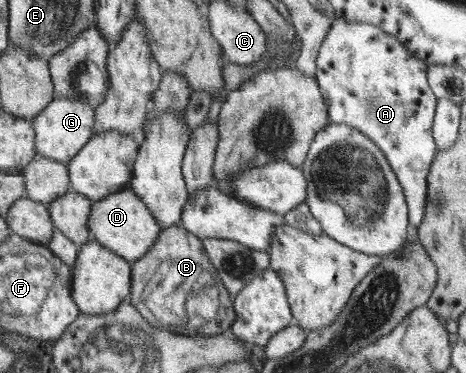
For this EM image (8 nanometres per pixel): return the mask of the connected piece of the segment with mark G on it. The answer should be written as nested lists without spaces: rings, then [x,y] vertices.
[[[56,97],[47,109],[35,117],[33,124],[36,130],[38,152],[68,166],[73,157],[81,152],[81,149],[88,144],[95,134],[96,108],[89,102],[63,100]]]

